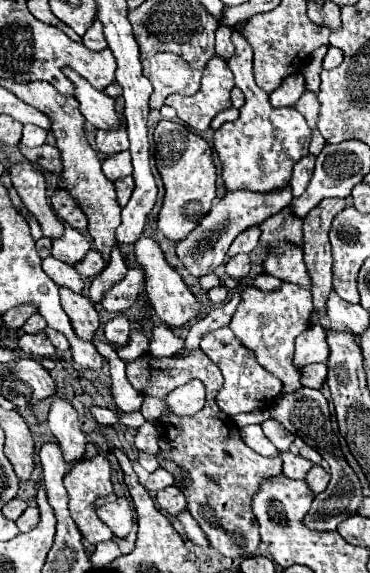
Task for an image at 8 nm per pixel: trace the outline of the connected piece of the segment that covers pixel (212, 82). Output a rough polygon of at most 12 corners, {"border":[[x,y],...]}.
{"border":[[225,59],[203,69],[201,89],[169,95],[179,119],[207,131],[231,107],[233,75]]}

